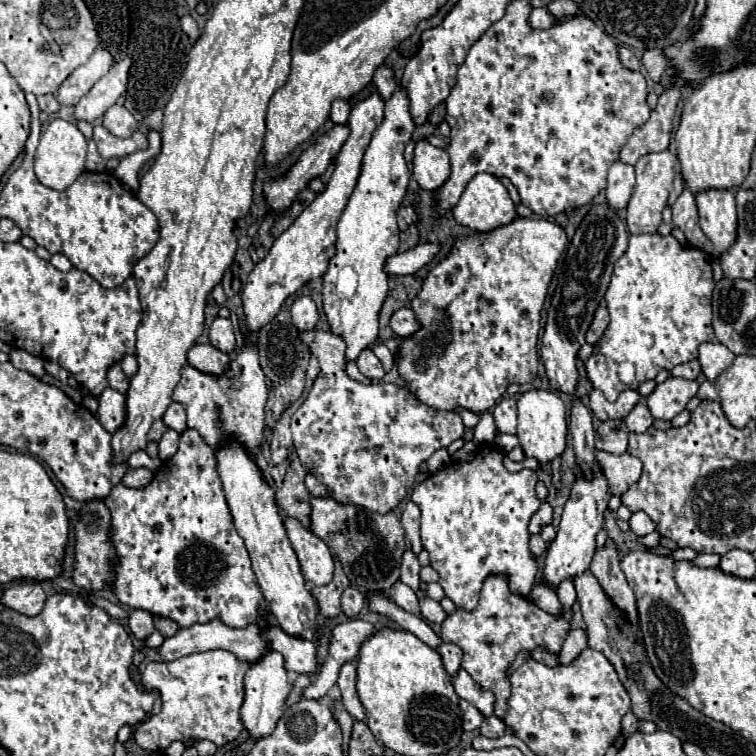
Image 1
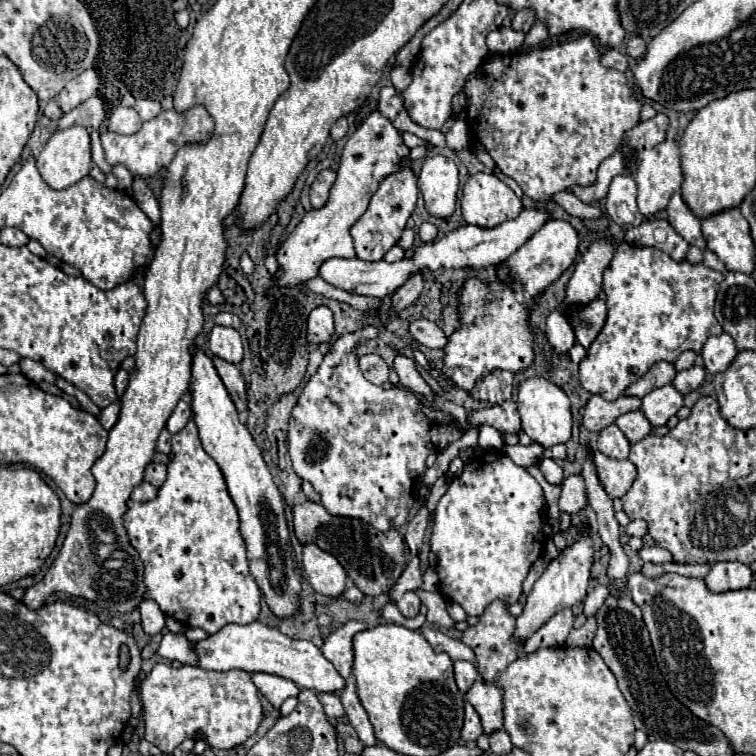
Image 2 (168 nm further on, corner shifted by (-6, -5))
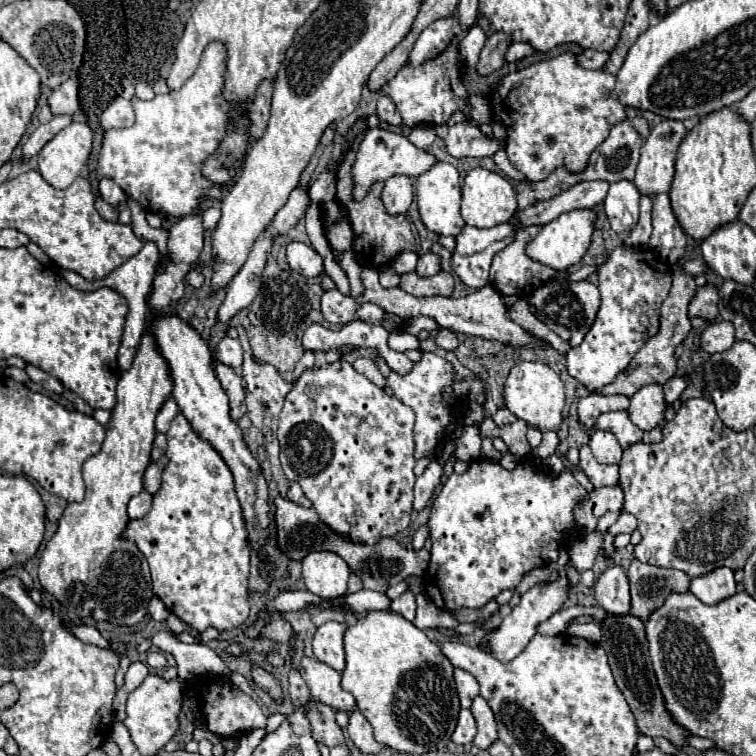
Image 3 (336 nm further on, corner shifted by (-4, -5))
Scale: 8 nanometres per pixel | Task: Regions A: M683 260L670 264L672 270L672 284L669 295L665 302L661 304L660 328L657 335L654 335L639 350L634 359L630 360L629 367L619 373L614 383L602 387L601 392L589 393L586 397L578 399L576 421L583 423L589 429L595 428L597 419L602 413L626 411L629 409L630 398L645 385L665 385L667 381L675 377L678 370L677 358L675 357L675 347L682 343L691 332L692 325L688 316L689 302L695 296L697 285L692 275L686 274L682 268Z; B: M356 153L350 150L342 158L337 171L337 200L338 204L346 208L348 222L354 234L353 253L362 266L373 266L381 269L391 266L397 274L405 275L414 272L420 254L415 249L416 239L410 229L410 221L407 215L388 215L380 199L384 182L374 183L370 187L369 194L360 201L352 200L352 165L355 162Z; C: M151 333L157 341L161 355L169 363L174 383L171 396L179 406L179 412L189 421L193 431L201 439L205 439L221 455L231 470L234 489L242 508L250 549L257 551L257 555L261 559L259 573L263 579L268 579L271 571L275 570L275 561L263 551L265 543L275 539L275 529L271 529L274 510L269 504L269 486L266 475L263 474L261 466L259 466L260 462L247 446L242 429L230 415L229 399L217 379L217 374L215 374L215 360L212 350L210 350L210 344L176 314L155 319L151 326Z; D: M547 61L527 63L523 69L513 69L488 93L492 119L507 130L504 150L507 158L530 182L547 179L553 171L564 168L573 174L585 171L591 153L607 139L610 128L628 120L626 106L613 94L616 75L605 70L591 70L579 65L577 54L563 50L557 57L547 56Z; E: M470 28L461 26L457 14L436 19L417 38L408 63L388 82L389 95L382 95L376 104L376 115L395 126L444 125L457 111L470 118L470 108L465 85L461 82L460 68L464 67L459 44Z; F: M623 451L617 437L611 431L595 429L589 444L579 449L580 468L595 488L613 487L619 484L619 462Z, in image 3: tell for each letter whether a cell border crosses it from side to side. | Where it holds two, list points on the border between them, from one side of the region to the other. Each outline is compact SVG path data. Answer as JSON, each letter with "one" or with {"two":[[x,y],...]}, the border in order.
{"A":{"two":[[599,393],[607,395],[622,394],[629,398]]},"B":{"two":[[413,250],[401,251],[390,262],[390,265]]},"C":"one","D":"one","E":{"two":[[387,96],[396,106],[402,124]]},"F":{"two":[[588,445],[598,462],[617,464]]}}

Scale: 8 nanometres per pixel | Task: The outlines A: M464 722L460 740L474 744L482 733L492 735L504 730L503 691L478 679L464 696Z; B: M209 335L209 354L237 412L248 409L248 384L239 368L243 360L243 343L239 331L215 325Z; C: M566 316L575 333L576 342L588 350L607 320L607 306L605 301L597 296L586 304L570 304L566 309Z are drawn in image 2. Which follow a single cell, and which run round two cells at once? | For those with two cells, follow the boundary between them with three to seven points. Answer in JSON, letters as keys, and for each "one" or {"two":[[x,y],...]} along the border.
{"A":{"two":[[466,702],[474,708],[480,718],[483,732]]},"B":{"two":[[212,356],[223,358],[238,367]]},"C":"one"}

